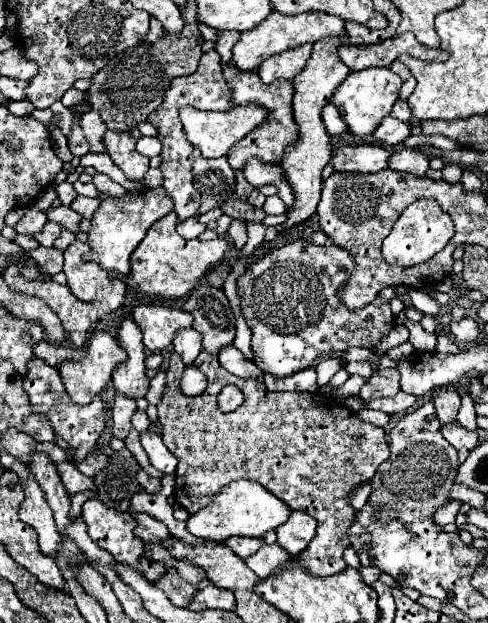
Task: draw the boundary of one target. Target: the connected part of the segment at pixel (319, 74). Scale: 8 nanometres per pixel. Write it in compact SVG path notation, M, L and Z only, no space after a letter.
M332 36L332 38L324 38L320 42L314 44L312 50L312 58L308 60L308 64L304 66L304 70L294 78L294 120L300 126L300 138L298 142L286 150L284 154L284 162L282 168L286 172L288 182L292 184L294 196L296 196L296 204L290 210L288 220L280 226L280 230L284 228L292 228L304 220L308 220L318 204L320 198L320 174L324 170L324 166L330 162L332 158L332 150L330 150L330 136L326 132L326 126L322 122L322 108L328 104L328 100L332 98L334 90L338 88L338 84L348 76L348 66L344 66L344 62L338 56L338 46L346 44L344 38Z

